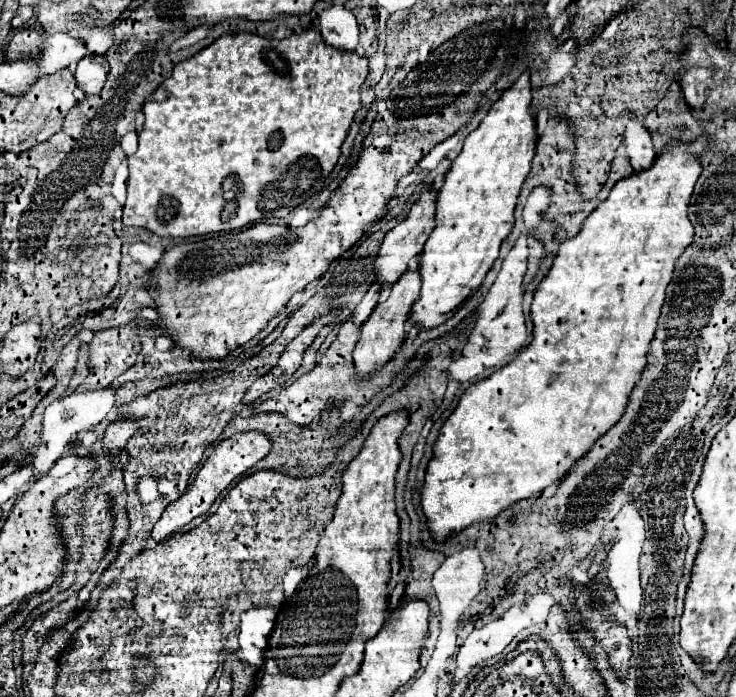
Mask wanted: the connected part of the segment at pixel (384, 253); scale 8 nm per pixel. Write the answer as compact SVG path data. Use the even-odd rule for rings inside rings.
M425 186L421 192L421 198L413 204L409 216L385 234L383 244L379 248L379 254L375 258L375 282L379 282L381 286L395 284L407 272L409 262L417 254L423 252L423 244L425 244L425 240L431 234L433 224L435 224L435 200L437 200L437 192L431 190L429 186Z

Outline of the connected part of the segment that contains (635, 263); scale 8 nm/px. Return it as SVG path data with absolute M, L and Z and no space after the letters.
M701 138L701 140L693 142L693 144L671 142L667 146L667 150L653 162L653 166L649 170L637 172L637 174L617 182L613 186L609 198L605 202L601 202L599 208L593 210L587 216L587 220L583 222L579 234L575 238L571 238L571 240L561 242L559 252L557 252L557 256L553 260L553 266L549 268L549 272L539 282L539 286L537 286L537 290L533 294L533 304L531 304L533 338L531 338L531 342L507 366L503 366L501 370L495 370L489 378L483 378L483 380L475 382L473 386L469 386L465 390L465 394L461 396L457 408L451 412L451 416L447 418L447 422L439 430L439 438L437 438L437 442L433 446L433 458L427 464L425 484L421 488L421 510L423 510L425 518L427 518L427 528L429 528L431 538L435 542L445 542L453 534L459 534L461 530L469 528L475 522L491 522L493 518L497 518L503 510L511 508L513 504L517 504L521 500L527 500L527 498L533 498L533 496L541 494L547 486L551 486L553 482L563 480L575 468L575 464L581 458L587 456L591 446L601 436L605 436L609 428L613 428L621 420L621 416L625 414L627 402L631 398L631 392L637 386L637 382L641 380L641 374L643 374L643 370L647 366L649 342L655 336L655 326L657 326L659 310L661 310L661 306L665 302L667 284L673 278L675 260L693 242L693 226L691 226L691 222L687 218L687 206L689 206L689 198L693 194L693 186L695 186L695 182L697 182L697 178L701 174L699 154L703 152L705 146L707 146L707 138Z

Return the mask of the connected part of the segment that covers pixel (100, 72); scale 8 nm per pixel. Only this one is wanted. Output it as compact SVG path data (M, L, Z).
M85 56L83 60L79 60L75 70L77 88L83 90L85 94L101 92L107 72L109 72L109 64L105 56Z

